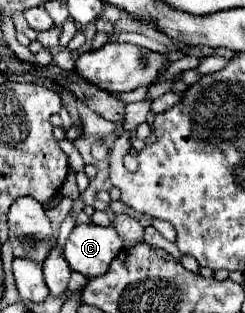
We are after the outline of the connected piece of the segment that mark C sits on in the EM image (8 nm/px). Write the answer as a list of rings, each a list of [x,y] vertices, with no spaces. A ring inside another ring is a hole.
[[[80,224],[72,230],[64,246],[64,256],[74,272],[84,274],[86,278],[96,278],[108,270],[108,264],[120,250],[122,240],[112,226]]]

